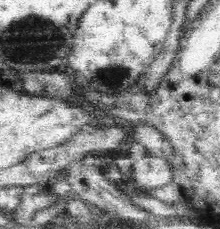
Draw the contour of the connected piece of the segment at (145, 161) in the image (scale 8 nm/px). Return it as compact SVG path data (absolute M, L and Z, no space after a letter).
M147 155L134 162L131 175L133 189L139 189L141 193L145 191L147 194L172 183L173 169L167 159Z

